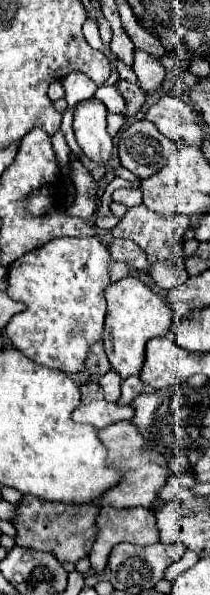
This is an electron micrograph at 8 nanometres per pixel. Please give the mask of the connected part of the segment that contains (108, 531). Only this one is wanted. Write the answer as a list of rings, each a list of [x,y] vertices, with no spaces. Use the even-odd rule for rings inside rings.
[[[103,505],[99,515],[97,515],[97,527],[99,527],[99,535],[93,543],[93,549],[89,553],[89,561],[91,561],[91,569],[99,575],[105,571],[107,567],[107,559],[111,555],[111,549],[117,543],[133,543],[133,545],[153,545],[159,541],[159,529],[157,529],[157,519],[155,513],[143,507],[129,507],[129,509],[115,509],[111,505]]]

